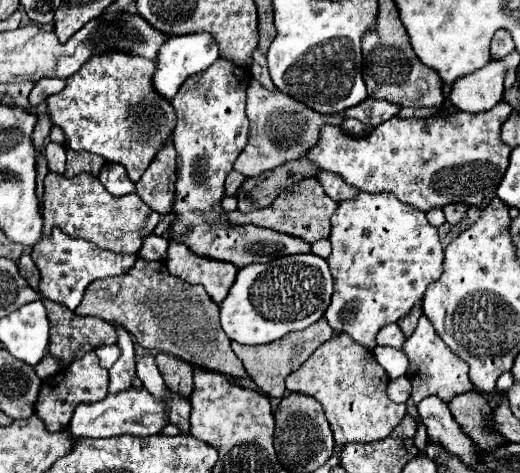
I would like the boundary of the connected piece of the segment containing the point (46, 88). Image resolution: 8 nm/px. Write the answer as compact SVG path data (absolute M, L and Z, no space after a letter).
M48 78L48 80L36 82L34 90L30 92L30 106L38 106L38 104L44 102L48 96L58 94L64 86L66 86L66 80L52 80L52 78Z

